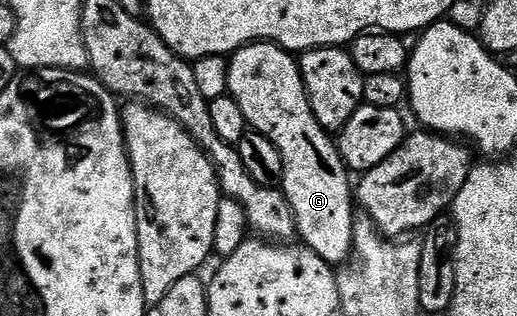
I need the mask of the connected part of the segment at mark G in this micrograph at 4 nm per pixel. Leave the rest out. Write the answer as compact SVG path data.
M251 43L233 52L228 65L228 94L238 103L248 126L256 134L267 137L267 141L275 145L283 161L279 190L291 205L300 242L314 251L324 263L344 264L353 251L355 187L352 182L349 184L351 172L341 160L341 152L337 150L336 142L331 138L330 132L319 125L311 109L311 101L301 76L298 60L285 48L278 47L275 43Z

